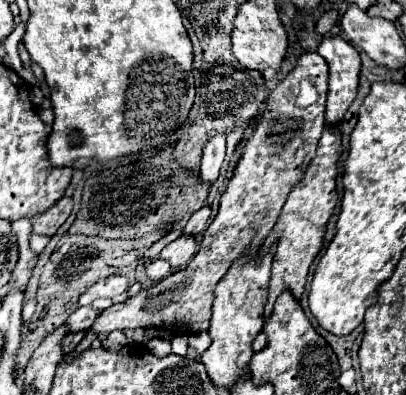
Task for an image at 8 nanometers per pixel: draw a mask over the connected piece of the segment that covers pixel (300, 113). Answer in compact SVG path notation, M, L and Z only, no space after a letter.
M305 52L295 70L271 92L267 110L249 136L235 174L221 196L219 212L205 230L201 248L189 266L173 272L149 290L141 290L125 302L103 310L85 332L109 334L113 330L127 328L161 328L171 334L185 336L205 332L209 328L215 284L223 278L235 256L245 252L245 248L257 248L263 238L269 236L287 200L287 192L291 192L291 188L299 182L303 172L301 164L311 160L315 154L325 126L325 100L327 62L317 52Z

